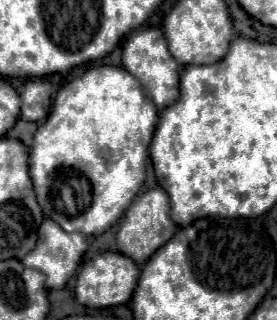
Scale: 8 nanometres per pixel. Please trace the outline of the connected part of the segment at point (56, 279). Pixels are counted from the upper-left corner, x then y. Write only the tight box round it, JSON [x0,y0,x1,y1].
[22,219,88,289]

